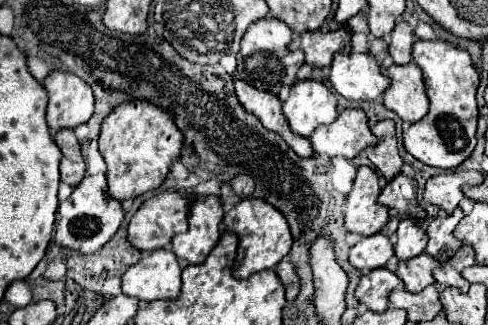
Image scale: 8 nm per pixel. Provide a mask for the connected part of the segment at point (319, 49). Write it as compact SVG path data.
M344 27L338 31L328 31L328 33L308 31L298 35L288 47L302 49L306 55L306 63L312 67L328 67L336 51L350 53L350 35Z

